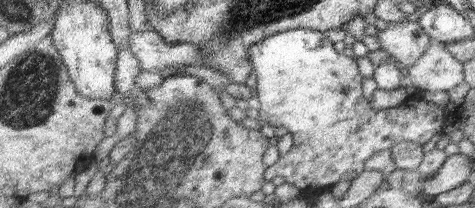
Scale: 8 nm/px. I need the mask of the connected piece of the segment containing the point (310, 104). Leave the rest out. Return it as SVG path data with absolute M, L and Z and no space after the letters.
M296 29L278 32L251 47L249 58L258 81L257 96L260 103L258 119L274 128L286 128L294 137L290 153L281 155L277 163L267 171L265 176L267 181L281 176L285 182L300 190L332 188L338 182L352 182L364 173L365 164L375 154L391 150L404 141L416 142L423 146L434 135L440 135L448 118L444 107L423 99L406 101L401 106L382 111L372 108L371 101L364 97L362 89L364 77L358 71L356 57L338 53L326 33L320 31Z

